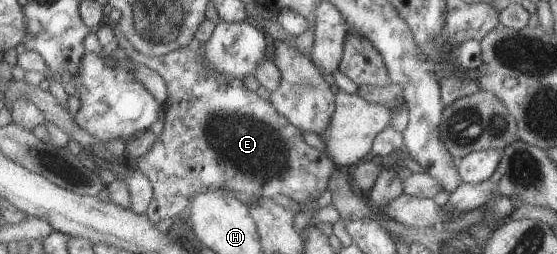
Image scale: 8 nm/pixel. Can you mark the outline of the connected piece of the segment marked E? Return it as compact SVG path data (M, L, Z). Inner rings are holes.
M113 23L118 44L137 64L145 64L160 73L168 85L168 98L163 105L164 128L158 135L153 149L146 156L136 159L137 167L149 176L155 195L149 204L147 215L154 224L161 219L180 214L190 207L192 196L208 190L229 190L247 193L261 198L273 198L281 193L292 200L316 199L329 188L329 179L338 171L336 163L325 151L309 146L301 137L301 128L293 125L270 100L263 99L257 91L251 91L242 79L217 71L204 62L204 44L196 37L186 46L164 56L148 56L139 51L126 36L118 23Z

